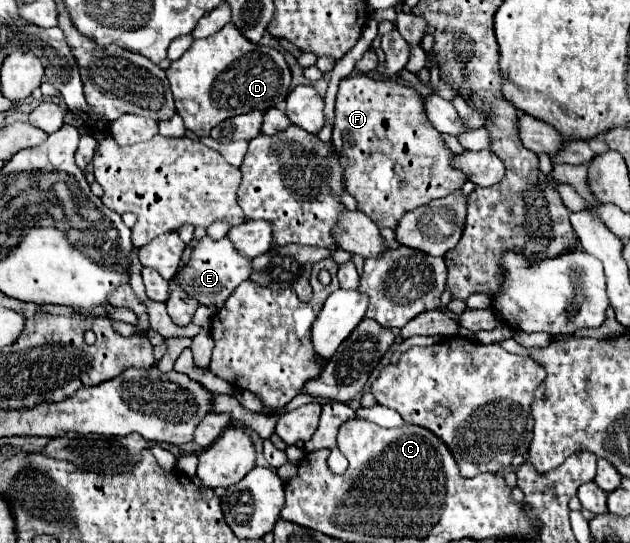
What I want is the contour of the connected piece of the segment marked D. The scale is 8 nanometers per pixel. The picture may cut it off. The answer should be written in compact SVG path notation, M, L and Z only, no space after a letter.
M233 22L225 24L221 30L217 30L207 38L193 40L191 48L177 62L171 62L171 66L167 68L167 78L175 98L177 114L183 118L187 130L195 132L197 136L209 136L211 128L217 126L219 122L239 114L247 114L249 110L261 110L261 112L269 108L283 110L285 98L291 92L291 70L283 54L279 54L275 48L253 44L235 28Z

